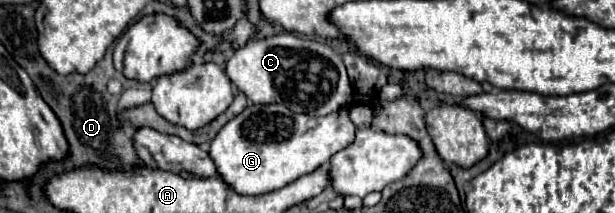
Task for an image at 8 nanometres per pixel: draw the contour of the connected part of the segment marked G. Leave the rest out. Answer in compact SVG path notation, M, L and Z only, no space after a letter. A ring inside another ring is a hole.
M251 105L241 115L233 117L229 123L221 127L221 131L211 141L209 155L213 157L219 177L227 185L231 185L241 195L261 195L275 189L281 189L293 181L297 181L301 175L313 173L321 165L329 163L329 159L345 149L349 143L353 143L353 135L357 133L355 123L349 119L349 109L341 109L335 113L329 113L325 117L311 117L311 115L297 115L291 113L287 107L281 105Z

